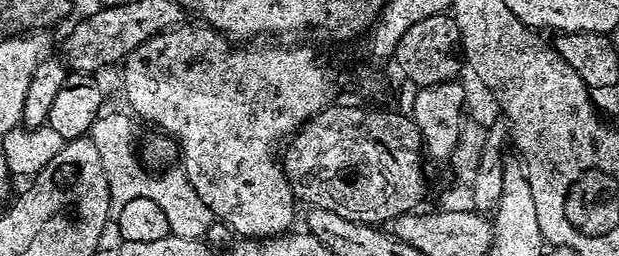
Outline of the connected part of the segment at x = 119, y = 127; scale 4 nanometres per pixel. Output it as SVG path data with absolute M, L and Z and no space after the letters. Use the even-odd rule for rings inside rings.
M103 113L93 122L89 137L95 141L95 147L99 151L101 159L103 159L103 169L107 174L109 192L112 201L109 203L110 212L116 213L123 209L123 205L135 197L147 197L151 201L155 201L157 205L161 203L173 203L173 199L181 199L181 195L185 195L185 191L181 191L181 183L185 183L185 187L190 185L187 177L180 168L174 167L157 179L147 179L137 175L137 157L135 155L135 133L131 123L132 118L121 113Z

